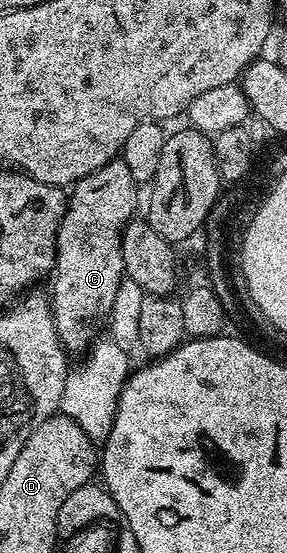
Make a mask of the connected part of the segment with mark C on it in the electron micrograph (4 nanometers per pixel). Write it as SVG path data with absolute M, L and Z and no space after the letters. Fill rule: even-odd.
M120 157L111 159L94 173L71 184L68 208L62 217L62 225L56 238L56 266L50 275L52 320L64 350L69 353L87 352L92 344L97 342L101 334L99 331L103 329L104 322L120 295L120 282L125 282L126 279L122 261L122 233L124 226L137 214L136 190L136 178L130 173L130 169L126 169L123 158Z

